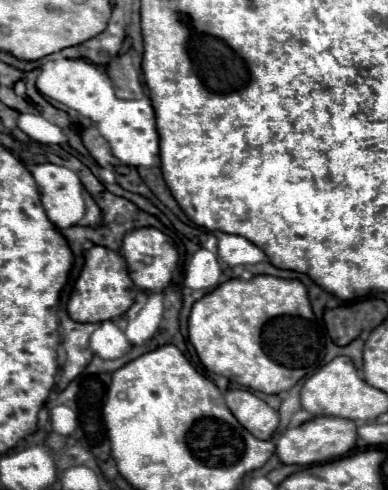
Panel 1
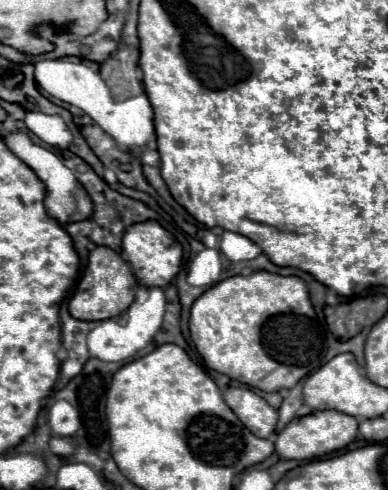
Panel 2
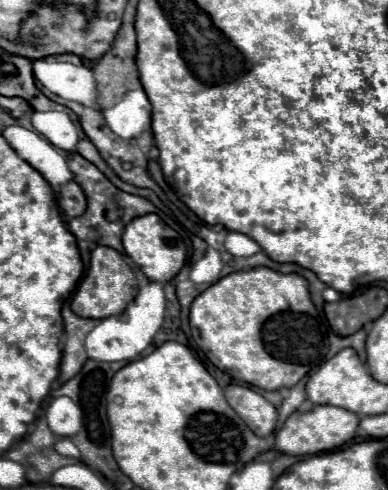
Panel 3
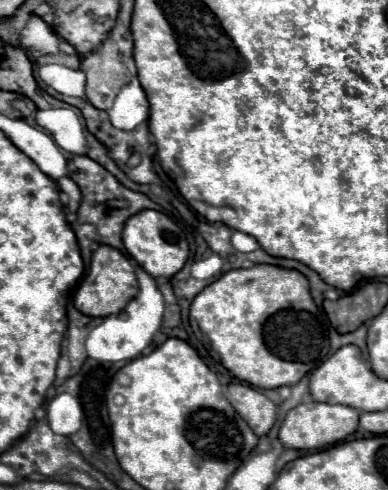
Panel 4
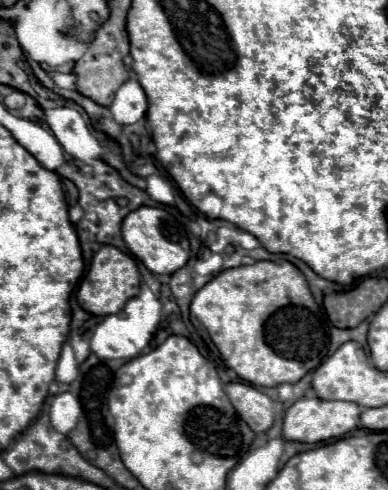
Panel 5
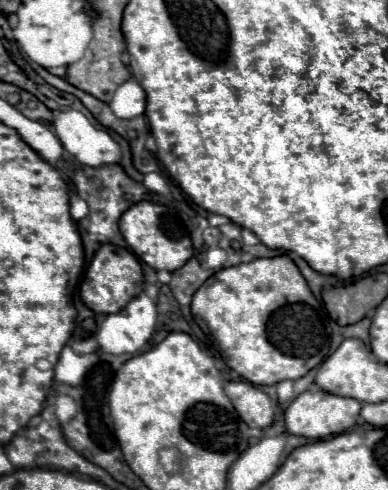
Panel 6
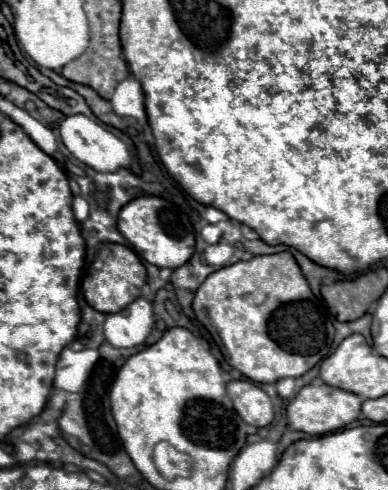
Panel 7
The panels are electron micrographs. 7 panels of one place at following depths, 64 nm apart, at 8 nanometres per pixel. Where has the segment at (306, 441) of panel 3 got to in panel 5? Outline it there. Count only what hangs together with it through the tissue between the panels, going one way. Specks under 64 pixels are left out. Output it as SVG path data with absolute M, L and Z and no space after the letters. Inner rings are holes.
M302 396L296 400L284 414L284 428L282 436L286 440L300 440L308 444L320 444L328 440L336 440L346 436L350 430L358 426L362 408L354 402L344 402L344 400L320 400L318 396Z

